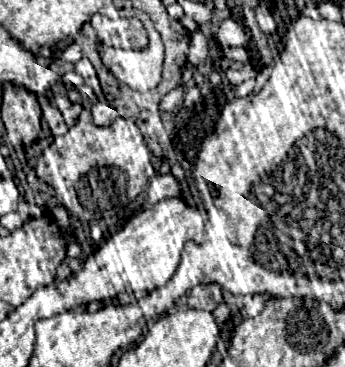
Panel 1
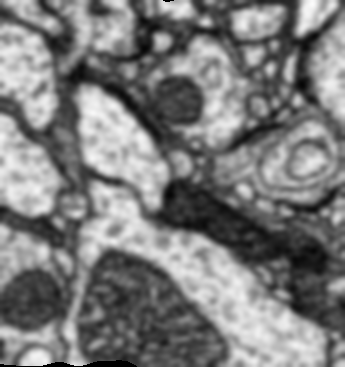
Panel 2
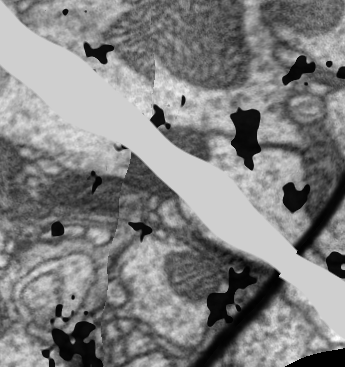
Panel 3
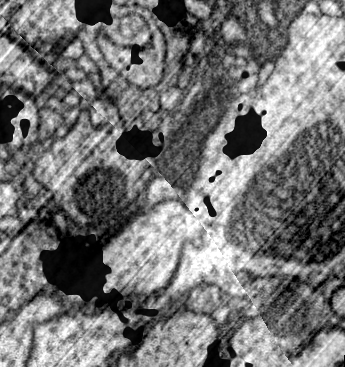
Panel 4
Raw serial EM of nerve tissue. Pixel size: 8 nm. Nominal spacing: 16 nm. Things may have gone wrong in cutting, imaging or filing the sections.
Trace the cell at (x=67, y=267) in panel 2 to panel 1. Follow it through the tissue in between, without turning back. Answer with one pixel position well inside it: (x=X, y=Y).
(x=257, y=303)

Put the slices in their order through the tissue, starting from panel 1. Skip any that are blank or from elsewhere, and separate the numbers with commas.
1, 4, 3, 2

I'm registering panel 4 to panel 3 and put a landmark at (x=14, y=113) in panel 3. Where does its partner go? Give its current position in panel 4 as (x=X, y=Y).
(x=305, y=62)

